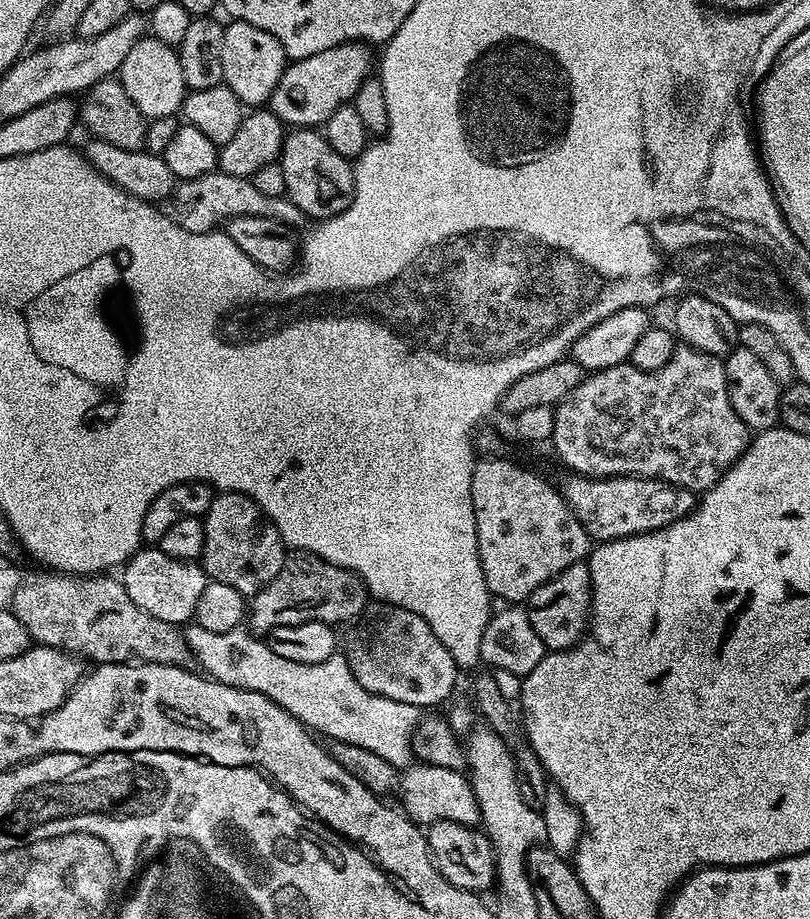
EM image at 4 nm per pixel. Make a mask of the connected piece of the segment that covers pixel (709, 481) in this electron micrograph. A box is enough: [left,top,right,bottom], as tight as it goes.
[550,345,750,494]

